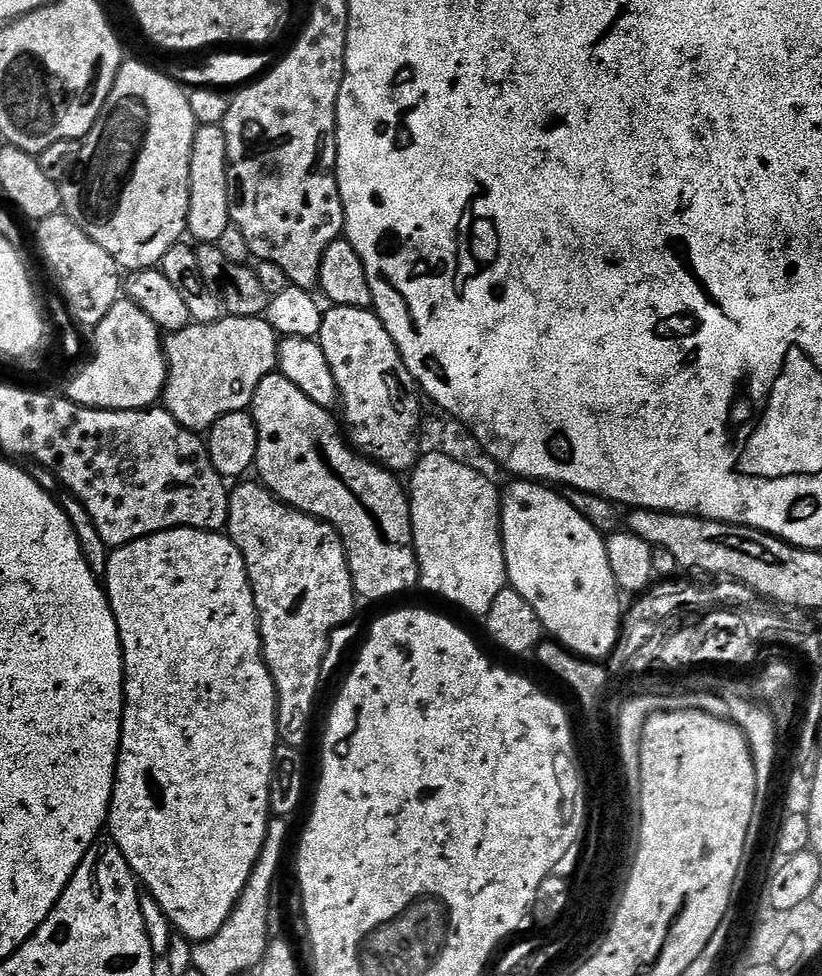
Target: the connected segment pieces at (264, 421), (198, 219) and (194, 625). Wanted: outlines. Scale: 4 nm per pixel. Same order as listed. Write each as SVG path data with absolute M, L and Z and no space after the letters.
M279 371L271 372L266 378L262 378L262 382L258 382L258 390L254 394L250 409L250 415L252 421L256 424L256 433L258 434L255 471L260 471L261 477L259 476L259 479L277 500L283 500L289 508L297 508L299 512L314 516L335 528L336 533L339 534L344 543L344 552L348 556L348 569L352 575L352 587L355 588L357 597L364 599L365 596L368 600L384 600L387 596L396 596L399 592L408 592L412 587L415 589L420 583L420 567L416 561L416 549L412 547L412 519L410 518L410 506L408 505L408 494L405 485L403 483L399 484L396 481L399 479L387 468L382 467L374 460L368 459L367 456L353 448L351 443L342 435L338 424L338 429L336 429L336 424L332 421L332 414L329 409L310 402L310 398L306 398L306 394L302 394L302 390L298 390L298 386L294 386L294 382L290 382L287 378L281 376Z
M201 124L190 158L190 210L187 235L200 244L216 244L230 222L228 215L228 155L226 134L218 124Z
M171 528L111 549L102 583L108 594L114 622L118 622L120 645L124 651L124 717L106 832L112 835L109 836L111 843L118 846L147 895L157 900L172 928L191 942L203 942L209 940L236 909L242 890L259 860L263 843L266 842L272 811L270 782L278 747L276 687L264 661L260 621L256 619L256 603L244 565L244 555L227 535L203 532L201 528Z

